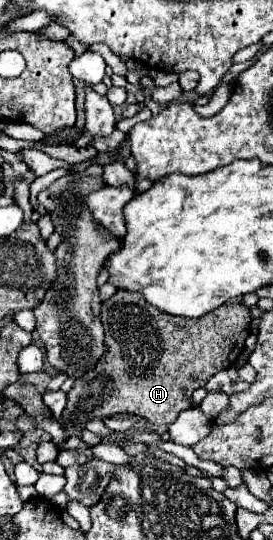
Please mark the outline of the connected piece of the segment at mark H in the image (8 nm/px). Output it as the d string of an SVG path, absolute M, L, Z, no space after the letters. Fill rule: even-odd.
M118 289L110 299L106 299L106 301L102 303L102 323L104 323L104 331L106 331L106 341L104 341L104 343L106 343L106 353L104 353L104 357L100 359L98 367L96 367L94 371L90 371L88 375L76 379L74 387L68 391L68 403L66 403L64 411L62 411L62 427L64 427L64 429L72 429L72 427L74 427L76 431L82 431L88 421L92 421L92 419L104 419L104 417L110 417L110 415L116 415L116 413L140 415L140 417L144 417L146 421L150 421L150 423L154 423L154 425L162 425L162 427L174 423L176 417L190 407L190 395L192 395L198 387L204 387L206 381L208 381L214 373L218 373L218 371L228 369L228 367L234 365L234 361L238 359L238 355L244 351L244 341L246 341L246 337L248 337L248 333L250 333L250 321L252 321L250 309L248 309L246 305L242 305L242 303L224 303L222 307L218 307L218 309L212 311L212 313L208 313L206 317L188 319L188 317L166 315L166 313L158 311L154 305L146 303L146 301L142 299L142 295L138 295L138 293L134 293L134 291L122 291L122 289Z

